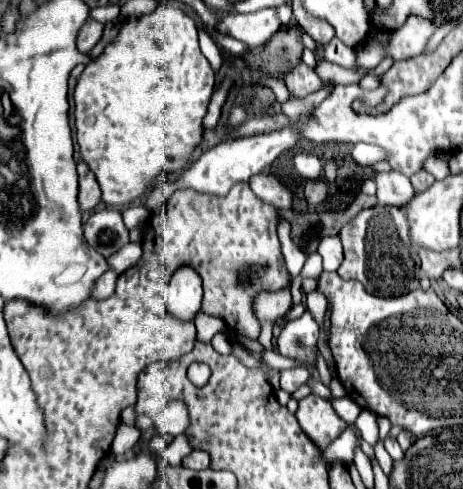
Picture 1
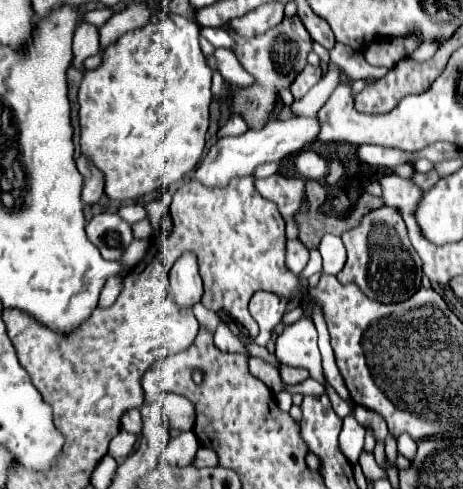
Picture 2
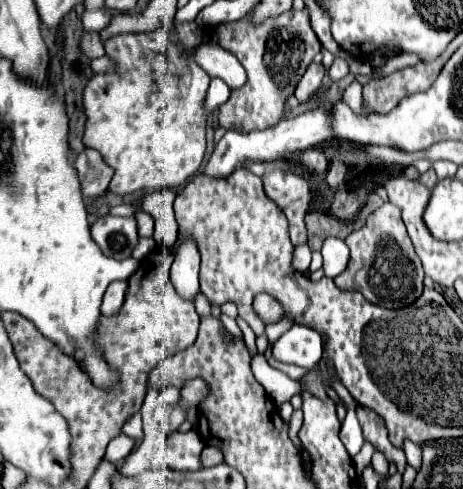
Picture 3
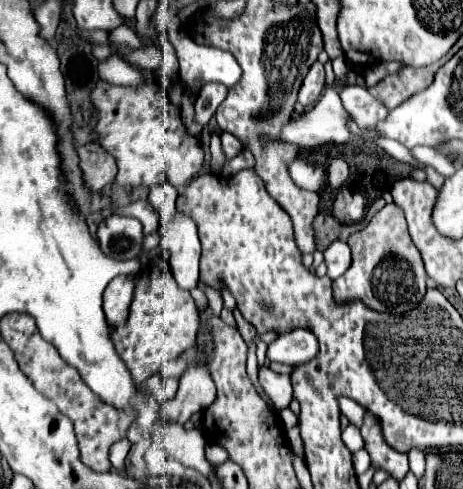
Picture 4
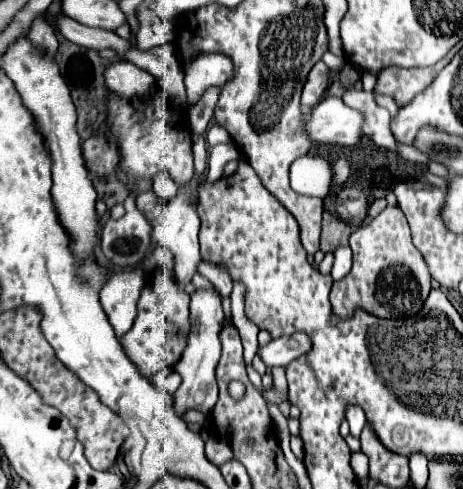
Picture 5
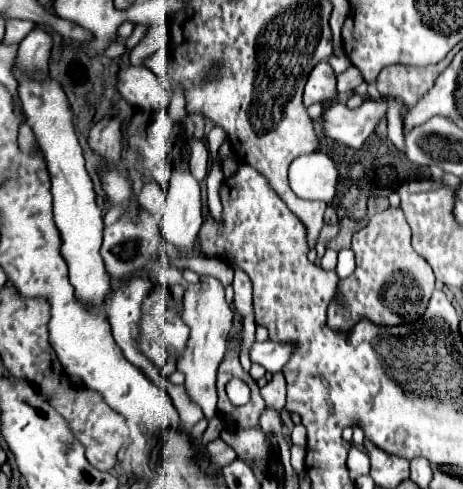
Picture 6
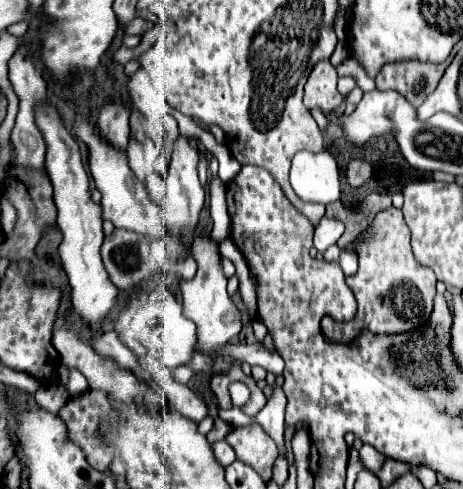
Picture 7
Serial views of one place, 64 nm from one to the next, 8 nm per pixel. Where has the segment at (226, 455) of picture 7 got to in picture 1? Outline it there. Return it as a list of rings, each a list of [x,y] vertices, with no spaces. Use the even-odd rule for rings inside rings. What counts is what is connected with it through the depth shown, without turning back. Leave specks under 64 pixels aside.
[[[194,450],[188,458],[184,458],[182,466],[192,468],[192,470],[204,470],[210,466],[210,454],[204,450]]]

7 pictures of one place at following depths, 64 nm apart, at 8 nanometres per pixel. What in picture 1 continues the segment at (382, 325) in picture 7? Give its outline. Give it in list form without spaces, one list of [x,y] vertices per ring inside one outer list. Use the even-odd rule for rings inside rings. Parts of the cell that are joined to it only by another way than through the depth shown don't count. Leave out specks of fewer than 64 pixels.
[[[376,206],[360,212],[352,224],[340,230],[340,240],[344,244],[344,262],[338,268],[338,276],[342,280],[358,280],[366,292],[380,298],[404,296],[420,286],[420,258],[412,248],[408,220],[400,208]]]

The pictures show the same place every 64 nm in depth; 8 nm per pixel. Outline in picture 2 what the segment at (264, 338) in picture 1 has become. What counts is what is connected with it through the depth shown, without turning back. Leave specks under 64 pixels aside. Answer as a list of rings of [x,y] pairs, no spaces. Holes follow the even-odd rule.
[[[256,292],[250,300],[250,314],[260,326],[260,334],[254,338],[258,346],[266,346],[270,340],[270,332],[274,326],[280,324],[284,312],[286,312],[286,298],[276,296],[272,292]]]

